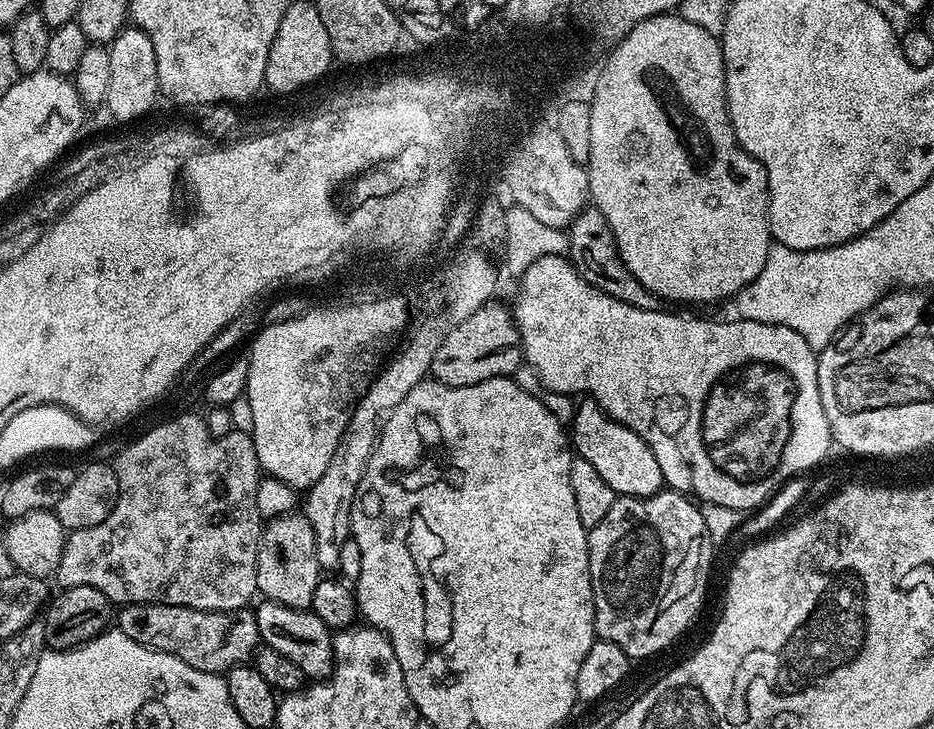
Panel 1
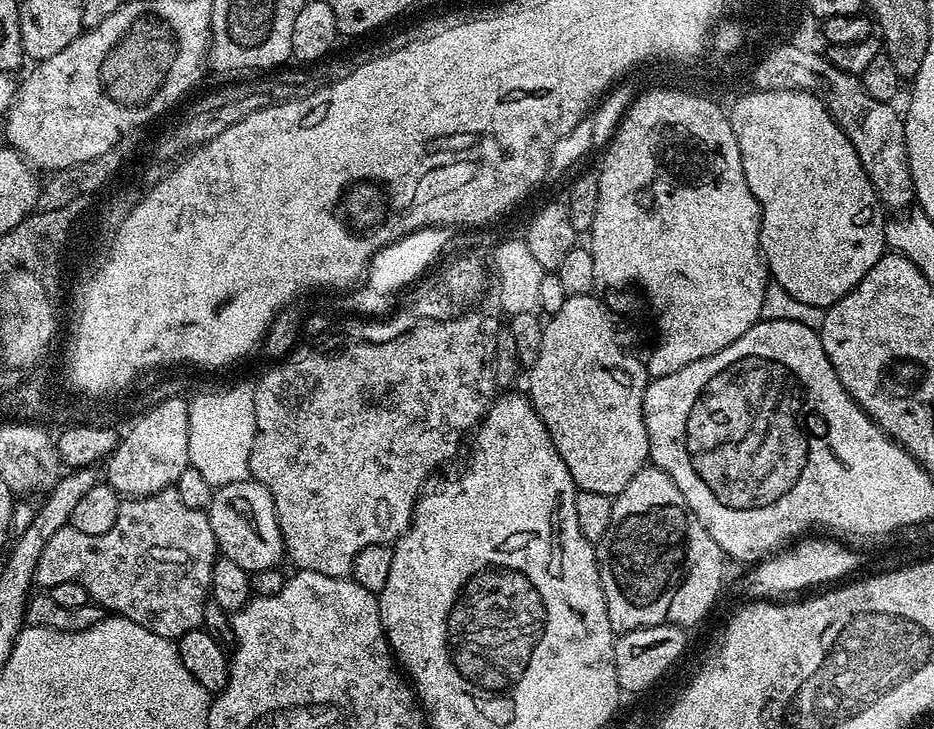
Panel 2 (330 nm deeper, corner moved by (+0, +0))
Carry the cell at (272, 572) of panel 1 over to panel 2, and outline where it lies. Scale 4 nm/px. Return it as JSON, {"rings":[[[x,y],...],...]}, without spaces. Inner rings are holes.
{"rings":[[[249,478],[216,488],[206,511],[210,518],[210,530],[214,530],[216,547],[223,559],[238,562],[238,566],[250,574],[277,567],[280,559],[285,559],[284,535],[278,526],[272,495],[257,480]]]}

